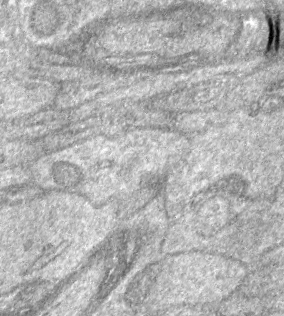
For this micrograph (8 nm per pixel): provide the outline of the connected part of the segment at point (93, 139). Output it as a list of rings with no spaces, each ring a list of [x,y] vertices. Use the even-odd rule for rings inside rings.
[[[135,127],[120,136],[108,137],[99,133],[61,150],[45,153],[28,167],[32,173],[32,184],[44,192],[62,190],[78,193],[97,206],[110,199],[117,199],[120,202],[120,215],[129,215],[143,208],[161,191],[168,169],[189,152],[190,146],[190,136],[173,128]]]

